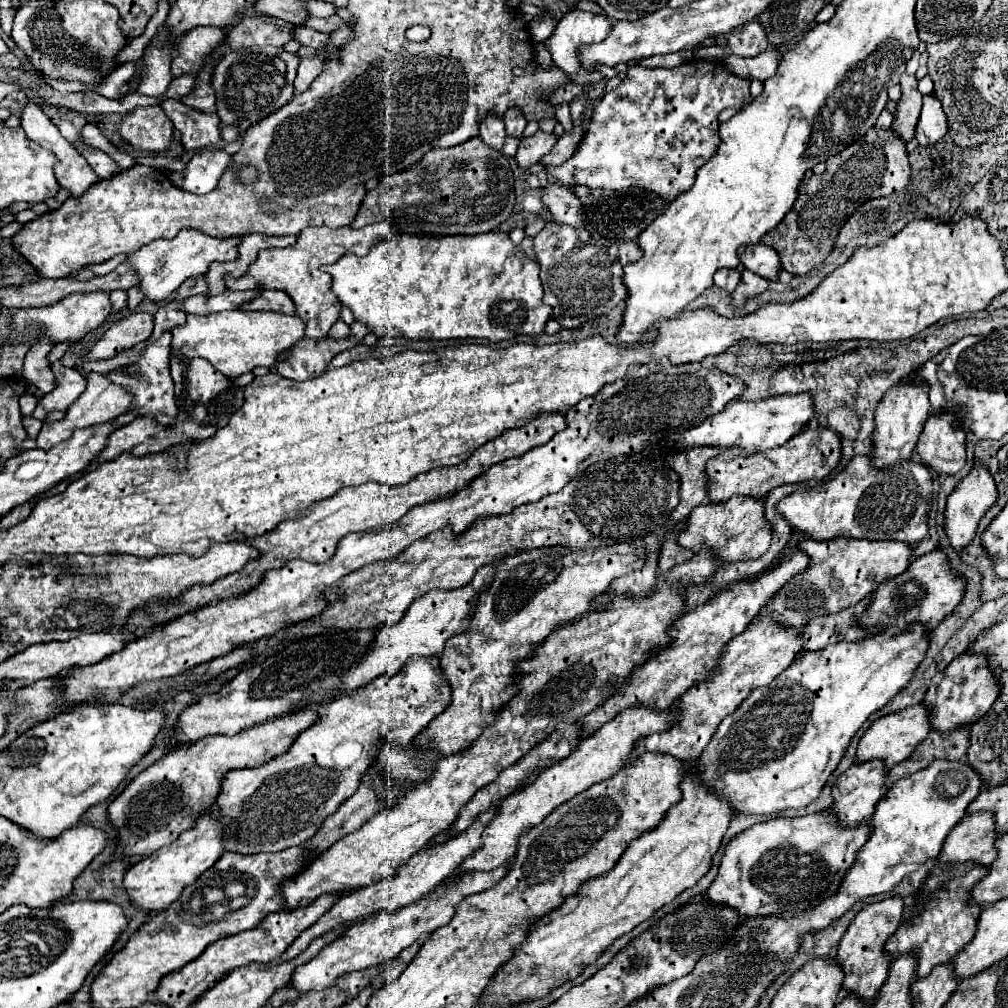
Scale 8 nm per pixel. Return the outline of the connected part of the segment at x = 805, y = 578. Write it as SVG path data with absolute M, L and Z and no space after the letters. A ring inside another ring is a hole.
M801 540L799 548L809 554L811 564L807 572L795 576L779 594L759 612L771 614L773 620L785 626L803 628L811 618L839 612L863 600L879 584L903 574L913 558L913 546L895 540Z

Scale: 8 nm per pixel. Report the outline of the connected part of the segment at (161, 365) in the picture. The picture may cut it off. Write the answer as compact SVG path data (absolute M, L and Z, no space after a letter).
M165 332L153 346L149 346L143 356L129 366L129 370L137 372L137 374L109 374L111 380L119 386L123 386L125 390L129 390L133 394L133 408L131 412L137 412L139 416L147 416L147 418L155 418L161 424L171 424L177 418L177 404L173 398L173 380L169 374L169 342L171 342L171 334Z

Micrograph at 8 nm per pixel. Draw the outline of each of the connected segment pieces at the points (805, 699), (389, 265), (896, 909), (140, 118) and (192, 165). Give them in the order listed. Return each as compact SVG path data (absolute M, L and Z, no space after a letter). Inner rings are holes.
M923 624L907 630L885 628L871 638L829 644L821 652L803 652L781 676L767 688L755 688L745 698L745 704L719 724L713 740L697 760L701 782L727 796L741 814L773 814L783 808L803 808L815 802L863 722L891 702L913 678L929 648L929 634Z
M493 230L485 234L465 234L465 236L443 236L443 238L433 238L433 236L417 236L417 234L397 234L389 240L377 242L367 256L359 258L355 254L345 254L341 256L335 264L321 268L323 272L333 276L333 292L341 300L341 304L349 306L351 312L355 314L355 320L363 322L369 326L371 332L377 336L405 336L413 340L449 340L449 338L487 338L491 342L501 342L507 338L515 338L517 334L541 334L545 330L547 320L551 318L551 308L543 304L543 286L539 280L539 264L521 250L521 246L513 244L507 232Z
M891 896L881 902L863 906L863 910L853 918L845 936L839 942L839 952L837 952L837 958L841 960L845 972L845 982L843 982L845 992L855 992L863 1000L873 1000L873 996L877 996L879 988L885 984L885 976L889 974L889 964L893 960L885 952L885 940L901 924L903 910L905 910L903 898Z
M149 106L129 112L123 118L119 132L123 140L127 140L135 148L161 152L171 142L173 124L167 118L167 114L161 110L161 106Z
M201 150L181 172L171 174L171 182L185 192L207 194L217 186L229 162L231 156L223 150Z

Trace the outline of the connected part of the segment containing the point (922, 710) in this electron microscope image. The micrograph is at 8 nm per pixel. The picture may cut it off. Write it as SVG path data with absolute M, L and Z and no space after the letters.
M915 704L909 706L905 710L887 714L883 718L877 718L871 728L865 732L865 736L859 740L857 746L857 760L859 762L867 762L867 760L885 760L885 764L891 768L899 762L903 762L905 758L911 756L911 752L915 750L915 746L929 734L931 730L931 722L929 722L929 706L925 704Z

